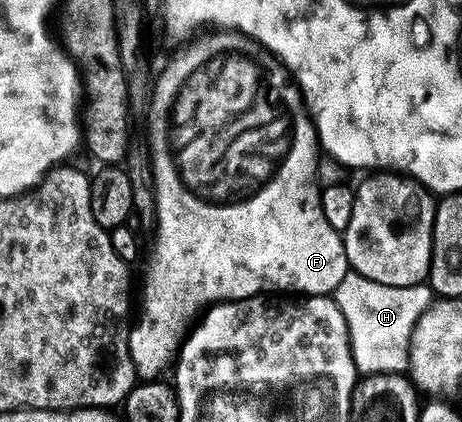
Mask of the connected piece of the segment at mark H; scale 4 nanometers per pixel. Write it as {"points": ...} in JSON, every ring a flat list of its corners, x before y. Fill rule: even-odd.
{"points":[[351,271,344,279,340,279,332,296,340,311,344,311,344,319,348,323,352,359,359,374,405,374,410,364,412,331,432,300,429,284,388,287]]}

